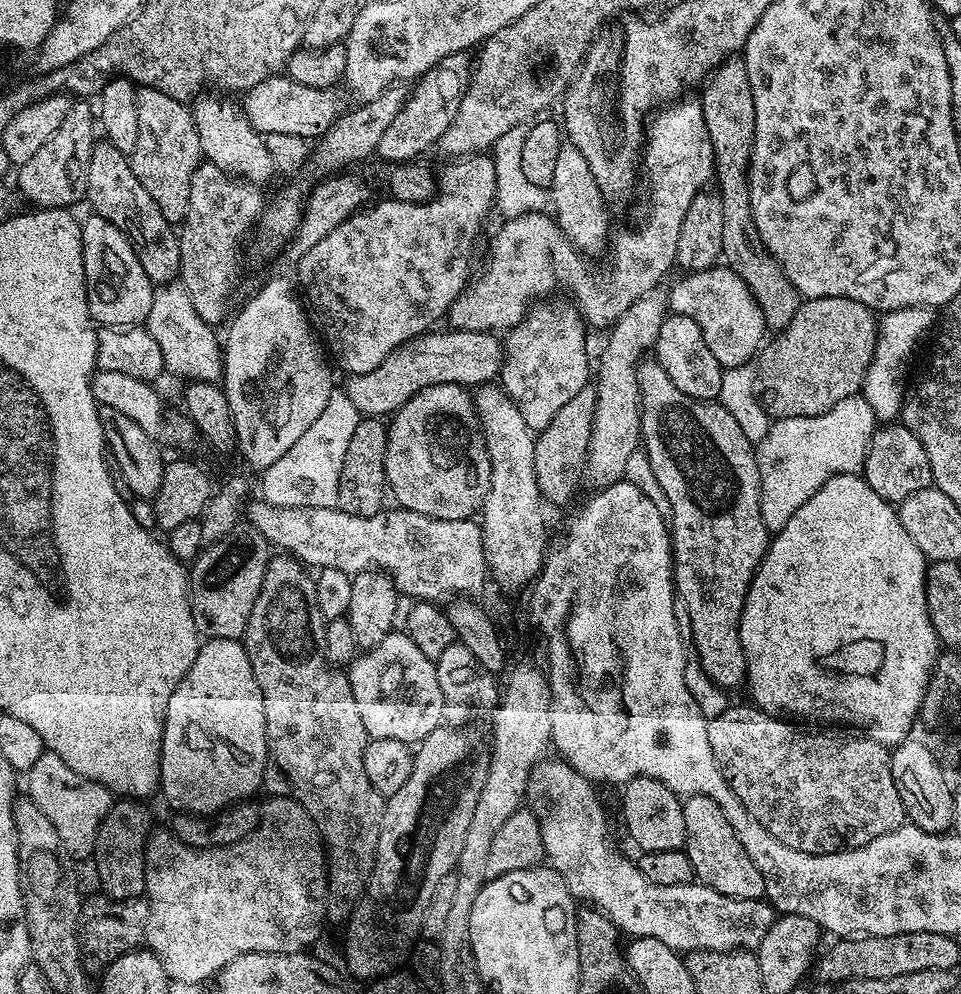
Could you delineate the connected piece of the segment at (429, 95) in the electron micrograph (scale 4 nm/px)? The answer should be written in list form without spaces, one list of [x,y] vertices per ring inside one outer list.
[[[451,52],[442,58],[429,72],[415,81],[408,93],[408,100],[398,110],[394,122],[390,122],[386,134],[382,134],[382,142],[378,142],[376,152],[389,162],[408,162],[419,152],[424,152],[435,145],[436,139],[454,122],[454,114],[458,114],[458,106],[468,89],[468,78],[472,75],[473,65],[468,52]]]

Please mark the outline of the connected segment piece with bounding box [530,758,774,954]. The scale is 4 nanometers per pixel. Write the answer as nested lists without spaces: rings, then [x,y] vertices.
[[[545,758],[532,771],[530,781],[531,795],[536,795],[548,807],[548,813],[542,816],[542,840],[547,863],[566,882],[570,894],[585,905],[591,906],[612,919],[621,933],[629,937],[653,936],[658,942],[666,942],[681,954],[696,951],[733,952],[736,949],[756,950],[762,938],[766,937],[774,921],[774,909],[767,899],[739,900],[726,894],[718,894],[718,890],[708,888],[705,884],[693,882],[678,886],[658,886],[647,880],[640,873],[635,859],[627,860],[616,849],[612,836],[608,833],[608,816],[596,797],[597,785],[588,780],[574,766],[564,763],[559,758]]]

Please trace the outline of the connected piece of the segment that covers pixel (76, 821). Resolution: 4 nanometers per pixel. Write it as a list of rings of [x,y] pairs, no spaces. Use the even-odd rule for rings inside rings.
[[[47,750],[42,754],[42,758],[38,758],[38,762],[34,762],[34,766],[30,766],[26,780],[28,780],[27,799],[32,800],[34,806],[38,806],[38,810],[46,814],[46,818],[50,818],[54,830],[58,830],[58,838],[62,838],[65,853],[73,861],[84,859],[87,861],[96,848],[98,826],[102,826],[102,818],[106,818],[106,814],[113,806],[114,793],[98,782],[90,782],[90,778],[82,778],[82,774],[74,774],[74,770],[70,770],[70,766],[66,766],[66,762],[58,758],[58,754]]]

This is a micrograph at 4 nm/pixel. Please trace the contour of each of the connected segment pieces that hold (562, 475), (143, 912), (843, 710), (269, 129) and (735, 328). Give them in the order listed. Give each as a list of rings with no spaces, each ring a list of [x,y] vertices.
[[[585,386],[554,414],[550,426],[546,426],[536,436],[536,449],[534,450],[534,470],[536,471],[536,481],[540,487],[541,497],[552,504],[564,504],[576,492],[576,487],[581,487],[584,478],[584,463],[586,454],[590,446],[592,434],[592,423],[594,422],[594,410],[596,409],[596,389],[592,386]]]
[[[103,894],[95,895],[81,903],[80,922],[76,926],[76,934],[80,938],[80,958],[85,972],[89,974],[103,973],[104,969],[122,958],[122,954],[137,951],[144,938],[148,917],[147,899],[112,900]]]
[[[843,472],[837,476],[831,476],[821,488],[817,489],[809,500],[802,502],[802,506],[798,506],[798,511],[790,517],[790,522],[786,522],[786,526],[782,526],[782,530],[771,537],[766,554],[762,558],[762,562],[756,567],[756,573],[748,587],[746,602],[742,606],[742,618],[740,619],[740,645],[744,651],[746,689],[748,688],[749,694],[752,695],[752,697],[750,697],[751,703],[758,706],[763,712],[770,713],[772,716],[791,718],[796,722],[804,722],[800,720],[821,720],[821,722],[824,723],[821,725],[824,726],[847,726],[849,729],[859,730],[863,735],[869,736],[871,740],[877,740],[879,744],[885,746],[895,746],[902,743],[904,740],[909,739],[911,732],[908,731],[911,730],[912,723],[917,723],[920,707],[922,706],[922,698],[926,694],[928,680],[932,676],[932,667],[935,666],[936,658],[942,651],[940,639],[936,637],[936,631],[934,630],[932,619],[928,613],[927,572],[929,565],[929,561],[922,554],[922,550],[918,550],[914,538],[910,538],[910,534],[906,534],[906,526],[902,526],[899,511],[897,511],[889,501],[883,500],[878,494],[874,494],[874,490],[867,482],[865,482],[863,475],[855,472]]]
[[[277,74],[258,82],[258,86],[243,93],[242,111],[252,127],[261,134],[294,134],[312,142],[326,134],[333,122],[341,116],[339,91],[336,88],[302,86],[286,74]]]
[[[727,266],[689,272],[681,277],[673,288],[667,289],[669,313],[694,318],[694,322],[698,322],[702,338],[706,338],[706,346],[710,346],[714,358],[718,358],[724,369],[749,363],[761,351],[766,329],[762,310],[746,282],[742,282],[742,278]]]

